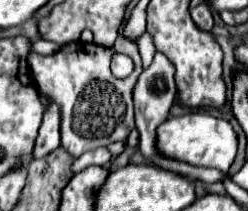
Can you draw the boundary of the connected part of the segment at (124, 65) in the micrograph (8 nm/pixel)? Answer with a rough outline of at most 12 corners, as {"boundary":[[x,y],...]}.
{"boundary":[[124,54],[112,58],[112,74],[126,78],[132,72],[132,59]]}

